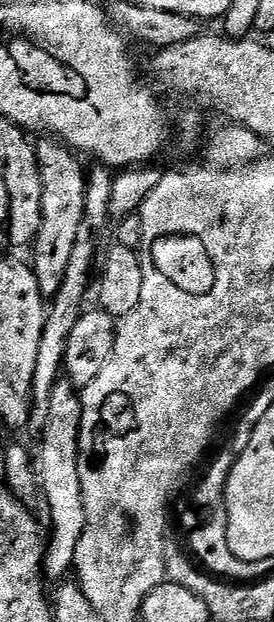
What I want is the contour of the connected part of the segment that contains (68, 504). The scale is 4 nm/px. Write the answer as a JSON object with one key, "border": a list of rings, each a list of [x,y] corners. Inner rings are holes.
{"border":[[[60,378],[51,390],[51,402],[45,411],[41,432],[41,460],[39,456],[39,488],[43,493],[43,504],[49,507],[49,520],[53,523],[53,537],[48,537],[43,561],[43,572],[56,582],[66,579],[73,568],[75,550],[79,546],[79,538],[85,529],[85,507],[83,506],[83,482],[79,478],[79,438],[81,437],[81,423],[83,422],[83,406],[81,392],[68,378]]]}

